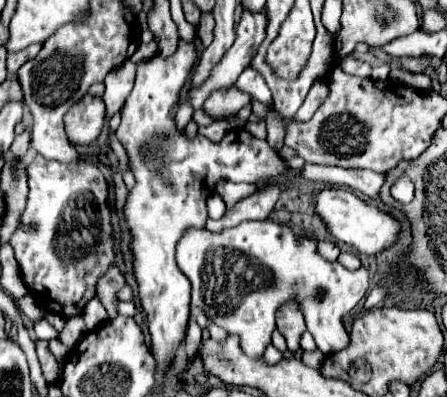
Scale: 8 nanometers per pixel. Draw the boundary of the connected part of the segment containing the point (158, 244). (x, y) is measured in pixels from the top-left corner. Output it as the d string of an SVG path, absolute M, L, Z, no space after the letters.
M179 41L173 55L155 55L139 63L135 87L123 105L121 125L115 131L135 175L135 187L127 195L123 215L131 233L133 277L139 285L137 297L147 315L151 349L159 369L165 369L175 359L175 349L185 337L189 319L191 287L175 263L175 245L183 231L187 227L205 227L205 201L219 181L255 183L265 177L273 181L289 175L277 151L244 128L233 128L219 143L211 143L199 133L187 137L185 129L175 125L181 89L197 61L195 47Z

